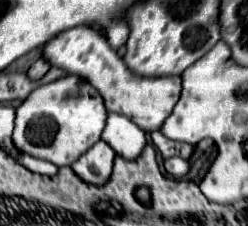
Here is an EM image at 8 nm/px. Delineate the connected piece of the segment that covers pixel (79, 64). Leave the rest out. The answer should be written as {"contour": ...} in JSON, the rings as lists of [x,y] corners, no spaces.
{"contour":[[[76,26],[52,38],[44,46],[44,58],[52,66],[60,66],[70,74],[90,80],[90,84],[102,94],[108,110],[128,116],[148,134],[162,128],[162,122],[172,114],[172,108],[176,106],[182,92],[180,76],[136,76],[108,46],[106,38],[88,26]]]}

